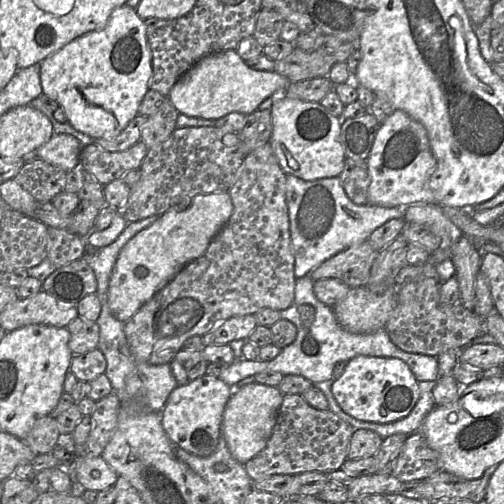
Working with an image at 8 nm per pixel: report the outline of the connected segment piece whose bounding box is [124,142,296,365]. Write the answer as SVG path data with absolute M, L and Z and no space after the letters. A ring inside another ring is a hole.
M270 142L263 144L245 156L236 180L228 191L233 203L233 213L228 222L220 229L216 236L211 240L205 253L194 261L185 265L180 272L154 297L146 302L124 325L125 336L129 348L137 363L148 363L160 365L170 363L177 353L182 350L184 342L192 336L203 336L213 330L222 321L235 316L254 315L264 308L271 308L282 311L289 308L295 296L296 277L294 273L294 256L292 254L288 207L285 197L286 173L280 167L278 160L273 152Z

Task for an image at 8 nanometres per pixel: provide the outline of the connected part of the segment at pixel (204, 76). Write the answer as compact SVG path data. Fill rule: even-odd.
M236 50L207 55L196 62L175 83L167 99L180 114L204 119L219 119L231 112L249 115L278 90L286 90L291 82L276 71L250 68Z

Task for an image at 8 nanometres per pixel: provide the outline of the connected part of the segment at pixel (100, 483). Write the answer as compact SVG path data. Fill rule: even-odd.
M77 457L75 478L87 490L100 492L115 485L118 474L101 457Z

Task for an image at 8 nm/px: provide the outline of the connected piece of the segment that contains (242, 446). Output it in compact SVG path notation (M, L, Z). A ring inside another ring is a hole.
M255 382L232 393L224 409L221 433L231 455L239 463L244 465L265 448L276 423L283 397L278 387Z

